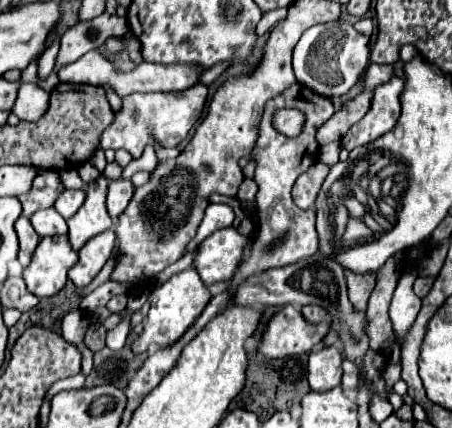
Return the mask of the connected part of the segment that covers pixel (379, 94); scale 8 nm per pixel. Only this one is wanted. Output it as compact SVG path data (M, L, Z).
M392 77L386 85L380 85L374 91L370 111L356 125L352 125L348 133L342 137L342 147L352 151L354 147L368 145L374 139L388 133L390 129L394 129L400 117L402 89L404 89L404 79L400 77Z

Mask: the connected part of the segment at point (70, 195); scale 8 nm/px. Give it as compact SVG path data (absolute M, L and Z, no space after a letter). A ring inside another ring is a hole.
M66 189L58 199L56 199L56 203L54 203L54 209L64 217L64 219L70 219L80 207L82 207L82 203L84 203L84 199L86 199L86 195L84 195L84 191L72 191L72 189Z

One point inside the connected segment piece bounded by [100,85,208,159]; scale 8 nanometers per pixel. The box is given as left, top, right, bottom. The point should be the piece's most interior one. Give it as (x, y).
(170, 116)

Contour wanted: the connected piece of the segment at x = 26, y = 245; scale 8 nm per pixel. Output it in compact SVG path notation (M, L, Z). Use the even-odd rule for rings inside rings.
M24 215L16 221L16 233L18 233L18 239L20 239L18 261L22 263L22 267L28 267L30 259L32 259L32 253L36 251L36 247L40 243L40 237L34 231L34 227L30 225L30 219L24 217Z

